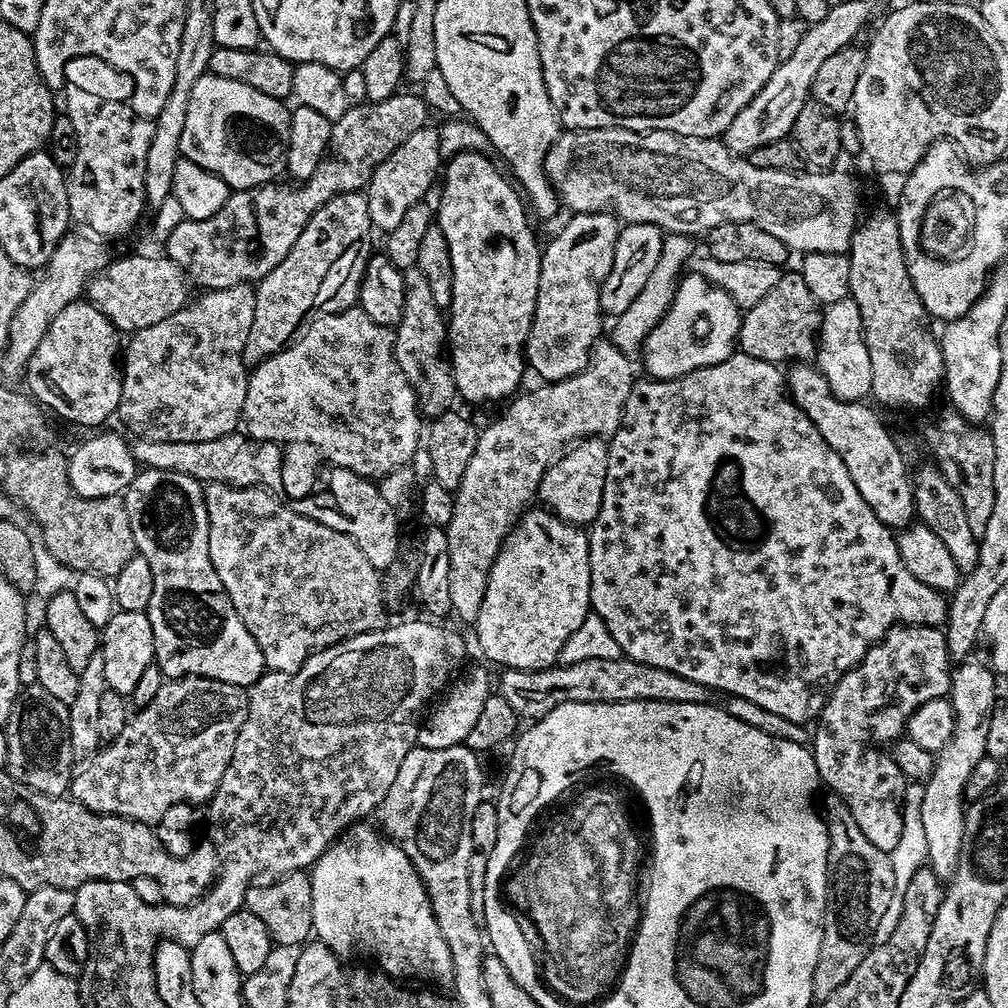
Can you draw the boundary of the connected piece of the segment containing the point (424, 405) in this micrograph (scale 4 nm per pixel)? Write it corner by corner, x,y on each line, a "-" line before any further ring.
420,268
403,269
403,274
404,309
400,323
394,329
396,360
413,388
421,417
435,418
449,411
455,405
452,403
458,400
452,365
446,355
446,316
434,302
430,286
426,283
426,274
422,274

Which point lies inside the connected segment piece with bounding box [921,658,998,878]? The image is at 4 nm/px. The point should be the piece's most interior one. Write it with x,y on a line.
973,695

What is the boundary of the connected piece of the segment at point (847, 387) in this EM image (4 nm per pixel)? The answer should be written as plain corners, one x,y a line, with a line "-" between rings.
849,298
829,304
823,309
814,364
839,400
860,402
871,393
870,350
866,350
862,314
858,310
858,302

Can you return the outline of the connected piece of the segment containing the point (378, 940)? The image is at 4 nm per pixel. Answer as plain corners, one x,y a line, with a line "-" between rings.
357,827
354,838
350,839
347,835
341,835
329,848
319,856
313,864
311,875
311,912
312,927
315,937
327,945
329,949
341,958
348,958
357,949
362,952
370,952
376,958
375,963
389,976
393,978
416,978
418,980
426,980
432,982
434,986
440,988
451,987
453,982
453,958
450,954
449,947
446,946
446,940
442,938
441,931
438,930
437,920
434,918
432,903
429,901
428,892
425,890
424,882
417,874
416,868
410,862
405,852
401,850
395,843
384,837
381,833
368,832
364,828

